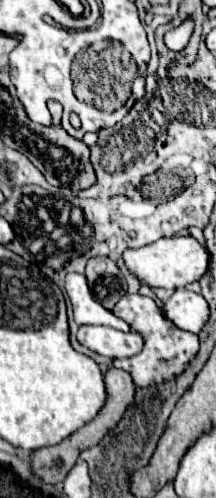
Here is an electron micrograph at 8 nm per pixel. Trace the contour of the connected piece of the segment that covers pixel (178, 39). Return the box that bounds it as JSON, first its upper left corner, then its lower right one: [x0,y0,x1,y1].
[163,16,195,52]

